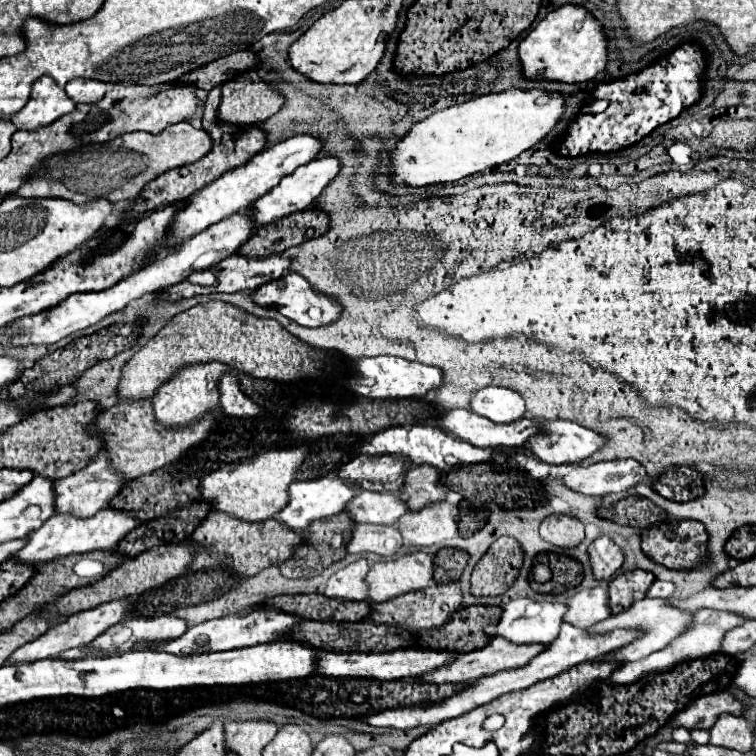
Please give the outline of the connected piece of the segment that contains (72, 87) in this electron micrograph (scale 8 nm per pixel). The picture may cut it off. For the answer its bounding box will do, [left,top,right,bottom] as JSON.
[65,77,107,103]

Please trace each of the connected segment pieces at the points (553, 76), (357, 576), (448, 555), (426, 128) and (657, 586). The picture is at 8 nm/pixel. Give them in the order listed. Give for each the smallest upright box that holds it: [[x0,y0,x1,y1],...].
[[517,5,607,83],[325,559,369,601],[435,547,469,583],[389,87,563,187],[647,581,675,599]]

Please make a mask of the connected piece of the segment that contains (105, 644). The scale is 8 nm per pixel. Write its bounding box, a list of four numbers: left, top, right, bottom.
[85,615,185,655]

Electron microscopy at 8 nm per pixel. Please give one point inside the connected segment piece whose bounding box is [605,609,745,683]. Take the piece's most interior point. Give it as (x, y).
(705, 632)

